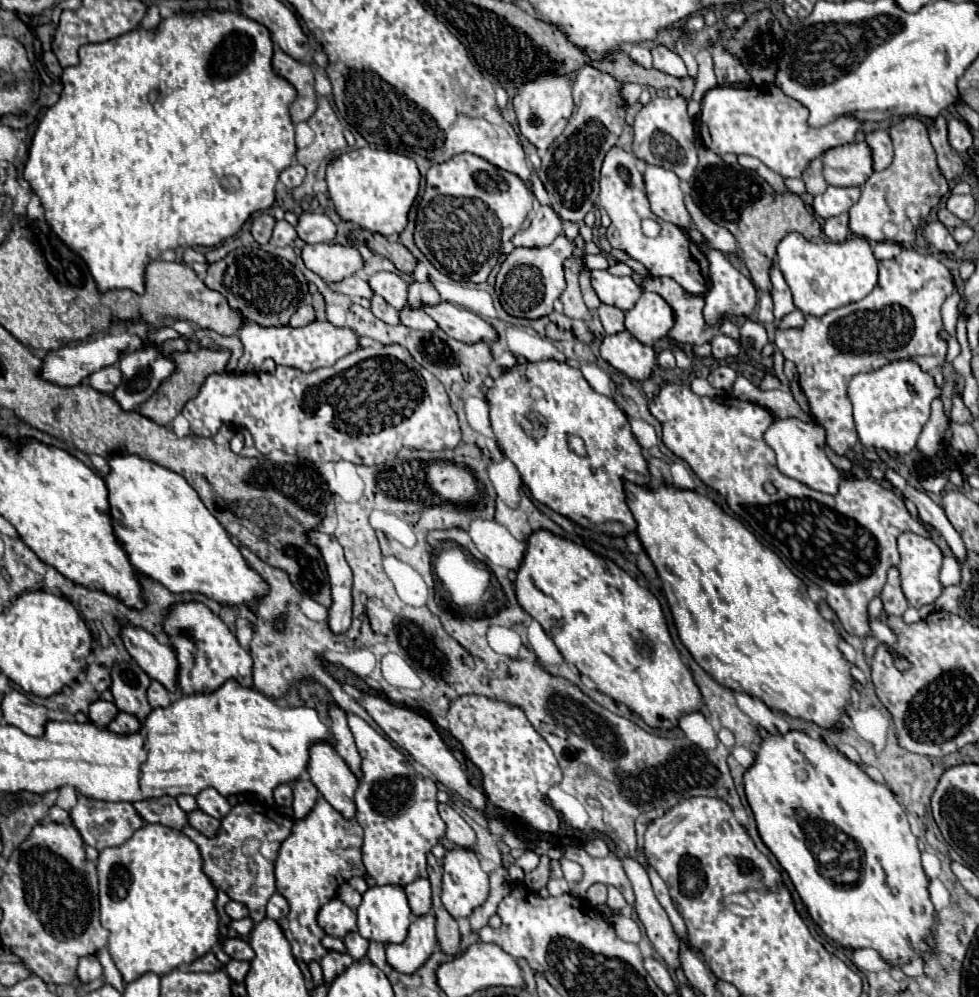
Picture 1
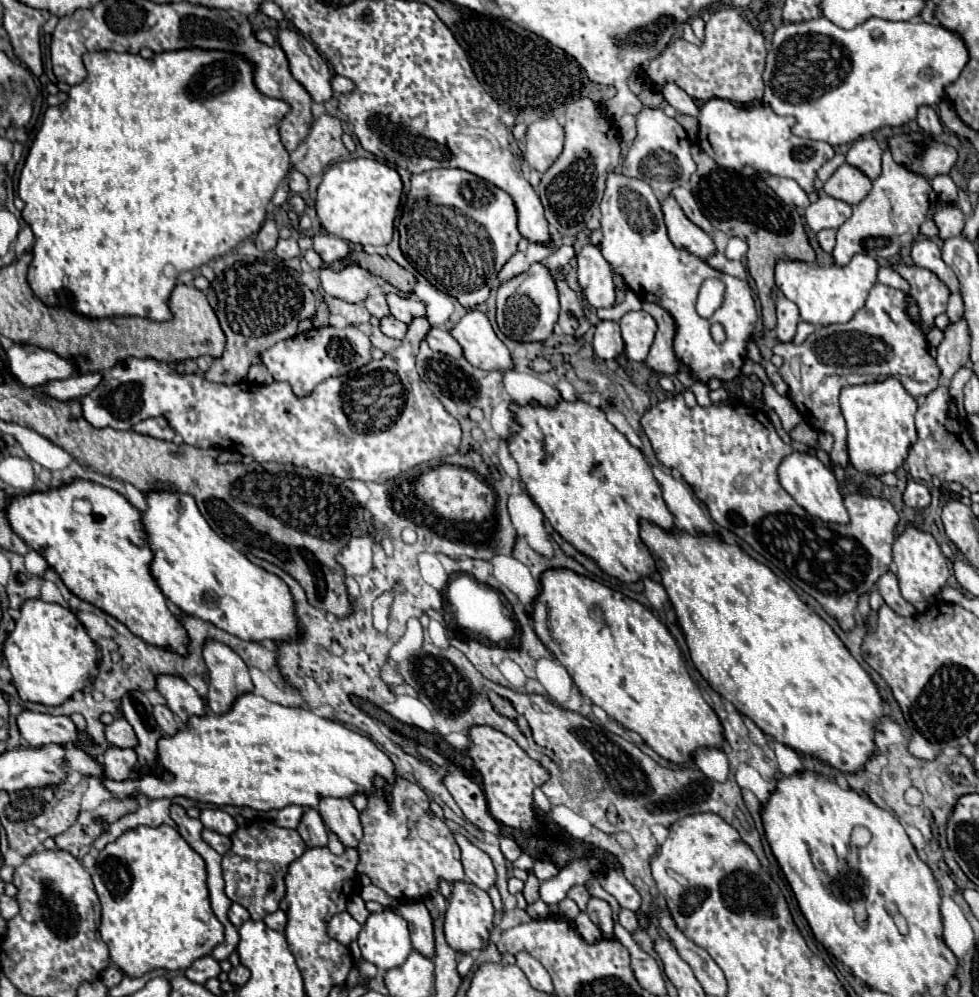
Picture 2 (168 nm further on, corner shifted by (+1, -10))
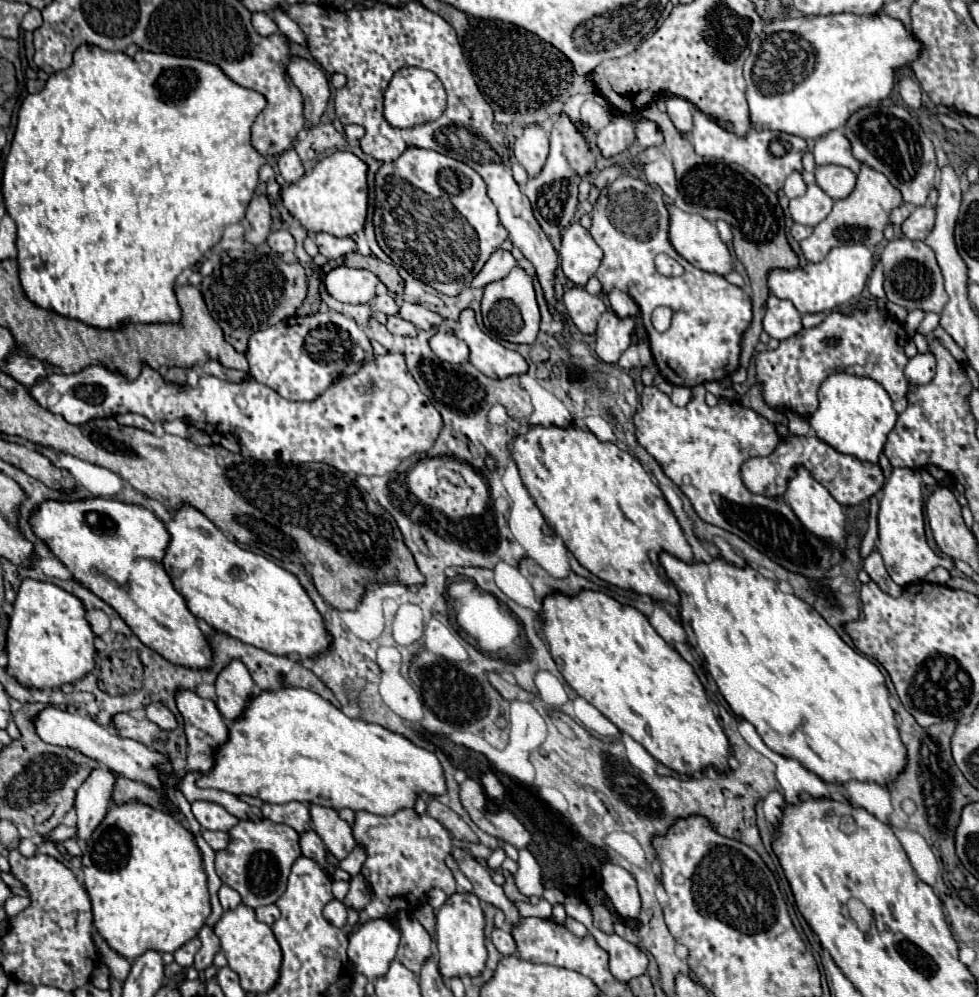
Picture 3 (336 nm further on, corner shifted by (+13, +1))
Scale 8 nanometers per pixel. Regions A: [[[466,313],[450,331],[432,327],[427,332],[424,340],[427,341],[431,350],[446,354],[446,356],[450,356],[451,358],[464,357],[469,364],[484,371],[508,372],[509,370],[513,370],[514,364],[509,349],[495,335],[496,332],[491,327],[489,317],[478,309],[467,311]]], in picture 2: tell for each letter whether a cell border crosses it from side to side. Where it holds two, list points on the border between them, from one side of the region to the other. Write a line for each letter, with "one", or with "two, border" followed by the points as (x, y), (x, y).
A: two, border (450, 331), (450, 334), (462, 349), (464, 356)

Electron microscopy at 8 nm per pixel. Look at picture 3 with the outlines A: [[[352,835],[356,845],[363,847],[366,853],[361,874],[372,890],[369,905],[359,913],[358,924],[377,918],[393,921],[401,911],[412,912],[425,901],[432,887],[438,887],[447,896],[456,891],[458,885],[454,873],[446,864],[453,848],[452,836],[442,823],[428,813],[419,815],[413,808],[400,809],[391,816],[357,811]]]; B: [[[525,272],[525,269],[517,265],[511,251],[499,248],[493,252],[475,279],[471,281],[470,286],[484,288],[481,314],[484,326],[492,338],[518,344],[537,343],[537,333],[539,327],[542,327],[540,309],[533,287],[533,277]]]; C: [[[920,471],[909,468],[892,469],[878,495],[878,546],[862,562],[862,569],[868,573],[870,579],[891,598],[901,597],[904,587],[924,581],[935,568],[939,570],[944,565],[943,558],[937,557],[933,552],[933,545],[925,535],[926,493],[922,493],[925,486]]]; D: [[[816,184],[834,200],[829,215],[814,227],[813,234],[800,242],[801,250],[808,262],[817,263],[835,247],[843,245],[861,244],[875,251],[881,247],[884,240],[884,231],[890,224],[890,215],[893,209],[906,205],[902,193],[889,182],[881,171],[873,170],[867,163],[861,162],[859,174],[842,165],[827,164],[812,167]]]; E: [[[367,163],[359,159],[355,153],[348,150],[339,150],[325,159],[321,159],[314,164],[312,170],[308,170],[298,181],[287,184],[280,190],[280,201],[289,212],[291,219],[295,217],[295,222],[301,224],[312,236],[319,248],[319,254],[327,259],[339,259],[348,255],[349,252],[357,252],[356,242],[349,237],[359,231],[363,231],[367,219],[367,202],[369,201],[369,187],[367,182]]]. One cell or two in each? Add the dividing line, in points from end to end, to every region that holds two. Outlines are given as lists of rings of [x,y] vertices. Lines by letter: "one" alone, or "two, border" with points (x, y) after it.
A: one
B: two, border (516, 266), (502, 278), (493, 280), (484, 288)
C: two, border (875, 550), (880, 554), (888, 576), (902, 588)
D: two, border (857, 174), (855, 184), (850, 193), (843, 198), (834, 200)
E: two, border (311, 235), (315, 232), (323, 231), (336, 236), (348, 237)

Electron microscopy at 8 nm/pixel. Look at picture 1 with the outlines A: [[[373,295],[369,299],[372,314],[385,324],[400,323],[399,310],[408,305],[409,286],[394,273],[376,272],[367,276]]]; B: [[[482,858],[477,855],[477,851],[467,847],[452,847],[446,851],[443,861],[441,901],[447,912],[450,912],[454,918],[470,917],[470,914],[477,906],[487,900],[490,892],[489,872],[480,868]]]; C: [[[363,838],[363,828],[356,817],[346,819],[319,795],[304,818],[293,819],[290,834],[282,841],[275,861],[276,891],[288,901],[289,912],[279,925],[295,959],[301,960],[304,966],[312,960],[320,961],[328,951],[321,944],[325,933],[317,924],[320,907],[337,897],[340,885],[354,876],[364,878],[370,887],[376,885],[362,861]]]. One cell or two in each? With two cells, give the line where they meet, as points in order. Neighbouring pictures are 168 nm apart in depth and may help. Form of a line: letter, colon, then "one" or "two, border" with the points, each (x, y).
A: two, border (373, 293), (378, 293), (398, 310)
B: one
C: one

